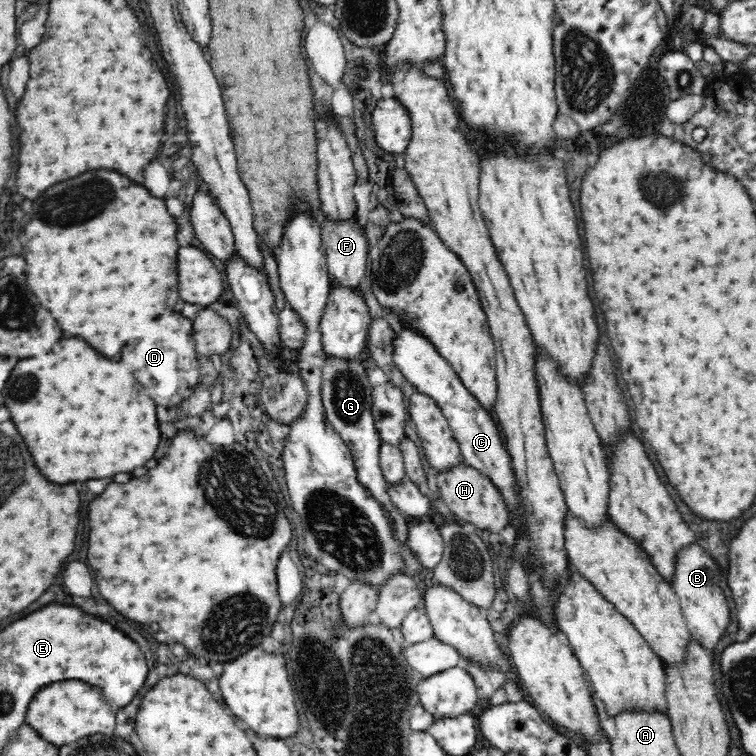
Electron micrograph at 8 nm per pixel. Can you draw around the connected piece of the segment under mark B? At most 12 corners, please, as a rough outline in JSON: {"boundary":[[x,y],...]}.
{"boundary":[[698,542],[671,584],[691,638],[710,653],[730,624],[716,562]]}

